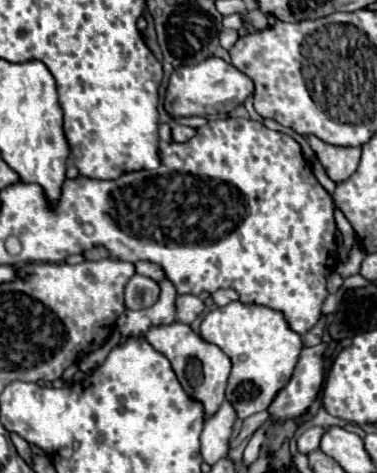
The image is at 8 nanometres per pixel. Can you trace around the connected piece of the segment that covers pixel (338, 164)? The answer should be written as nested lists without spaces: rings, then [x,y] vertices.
[[[309,136],[307,138],[311,148],[315,150],[319,162],[323,164],[327,176],[333,182],[343,182],[347,180],[359,166],[359,158],[361,158],[361,148],[359,146],[333,146],[327,144],[323,140],[319,140],[317,136]]]

